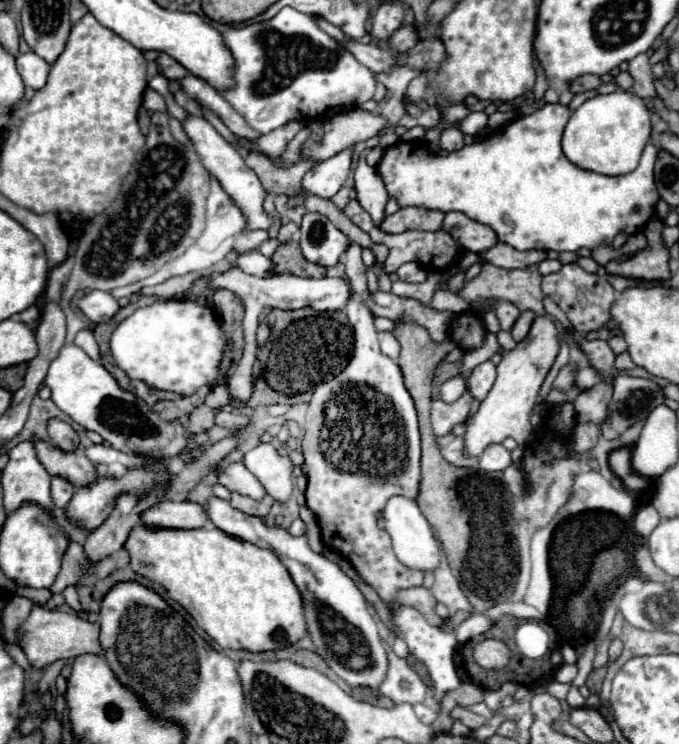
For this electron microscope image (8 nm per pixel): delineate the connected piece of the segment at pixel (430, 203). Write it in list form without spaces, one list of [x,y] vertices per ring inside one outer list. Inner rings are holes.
[[[545,104],[529,116],[519,116],[517,120],[493,130],[485,140],[463,146],[459,152],[447,156],[433,154],[425,142],[399,142],[385,150],[377,170],[385,182],[385,188],[399,206],[423,206],[429,210],[457,210],[481,224],[495,228],[499,242],[507,242],[519,250],[543,248],[555,252],[577,252],[579,248],[593,250],[603,242],[613,242],[617,232],[633,234],[643,228],[643,224],[653,216],[659,194],[653,182],[653,164],[657,160],[657,148],[647,144],[639,166],[623,176],[603,176],[597,172],[587,172],[573,162],[561,150],[561,134],[571,116],[571,110],[563,104]]]

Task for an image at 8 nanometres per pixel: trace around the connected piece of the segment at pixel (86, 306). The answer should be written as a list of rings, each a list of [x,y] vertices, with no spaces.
[[[93,290],[89,294],[85,294],[81,300],[79,300],[79,308],[83,310],[83,314],[99,324],[99,322],[107,322],[111,320],[117,310],[119,310],[119,304],[117,300],[109,294],[109,292],[101,292],[101,290]]]

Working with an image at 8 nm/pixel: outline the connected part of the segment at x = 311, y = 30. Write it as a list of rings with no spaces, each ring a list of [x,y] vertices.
[[[285,6],[271,20],[231,26],[221,36],[235,60],[235,86],[227,88],[223,96],[259,134],[267,134],[289,120],[325,122],[373,98],[373,72],[327,36],[309,14]]]

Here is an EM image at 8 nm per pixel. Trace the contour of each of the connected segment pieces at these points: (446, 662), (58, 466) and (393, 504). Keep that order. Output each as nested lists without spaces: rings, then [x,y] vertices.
[[[399,606],[393,622],[397,624],[399,628],[399,636],[407,642],[409,646],[409,652],[427,666],[429,670],[429,676],[433,680],[433,690],[435,690],[435,700],[441,702],[443,696],[455,688],[459,688],[461,680],[455,672],[455,662],[453,662],[453,650],[457,646],[457,638],[455,638],[455,632],[449,632],[443,628],[437,628],[437,626],[431,626],[423,616],[421,612],[417,612],[415,608],[409,608],[409,606]]]
[[[33,440],[33,444],[37,448],[41,464],[51,476],[61,476],[75,488],[91,486],[93,482],[97,482],[95,466],[83,452],[59,452],[59,448],[41,440]]]
[[[405,496],[389,498],[387,506],[383,508],[383,520],[385,520],[385,530],[393,540],[393,550],[405,566],[423,570],[423,572],[433,572],[439,566],[439,560],[441,560],[439,542],[433,534],[431,524],[427,524],[427,518],[419,512],[419,506],[415,504],[415,500]]]

